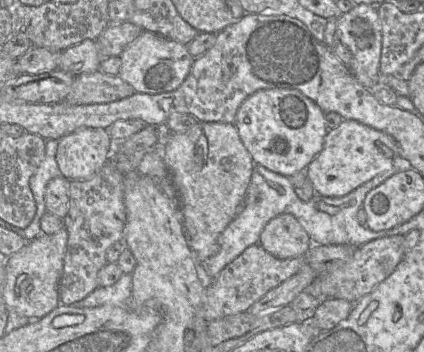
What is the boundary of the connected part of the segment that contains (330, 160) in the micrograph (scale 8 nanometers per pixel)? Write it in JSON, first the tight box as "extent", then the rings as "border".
{"extent":[306,120,398,197],"border":[[[343,120],[337,128],[328,131],[322,151],[308,165],[306,173],[316,194],[325,197],[343,197],[377,175],[396,166],[398,156],[398,144],[387,133],[373,129],[355,120]]]}

